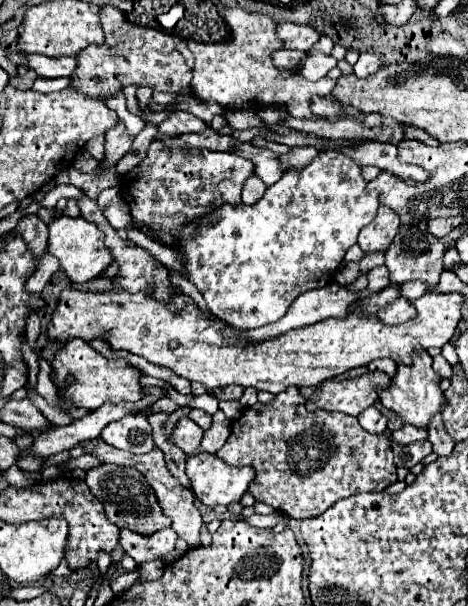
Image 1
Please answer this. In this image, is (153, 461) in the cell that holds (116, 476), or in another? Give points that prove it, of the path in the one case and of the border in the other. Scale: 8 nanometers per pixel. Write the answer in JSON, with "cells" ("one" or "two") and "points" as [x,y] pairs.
{"cells":"two","points":[[102,462],[121,467],[132,467],[140,471],[141,475],[147,479],[149,485],[153,488],[165,517],[171,520],[170,528]]}

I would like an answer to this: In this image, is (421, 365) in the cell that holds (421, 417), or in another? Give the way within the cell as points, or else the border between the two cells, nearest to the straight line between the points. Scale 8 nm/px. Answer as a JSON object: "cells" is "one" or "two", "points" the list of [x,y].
{"cells":"one","points":[[420,391]]}

